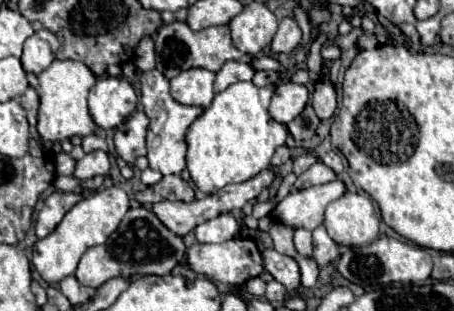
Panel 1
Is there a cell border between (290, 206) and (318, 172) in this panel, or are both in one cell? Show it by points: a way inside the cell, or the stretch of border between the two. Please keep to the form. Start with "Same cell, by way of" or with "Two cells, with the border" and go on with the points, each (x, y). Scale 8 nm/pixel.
Two cells, with the border (295, 189), (301, 190), (309, 187), (314, 187), (315, 185), (324, 185), (325, 183), (330, 183), (331, 181), (334, 181), (337, 177)

